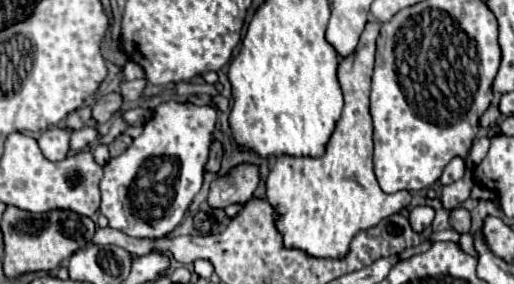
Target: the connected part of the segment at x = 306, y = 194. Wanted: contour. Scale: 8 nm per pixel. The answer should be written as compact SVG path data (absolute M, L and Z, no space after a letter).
M370 20L356 52L338 64L338 82L344 92L342 118L322 158L278 158L266 180L266 200L276 212L284 248L304 250L314 258L344 258L352 238L360 230L376 226L386 216L402 212L410 204L410 192L386 194L372 172L372 118L368 112L370 78L380 24Z

